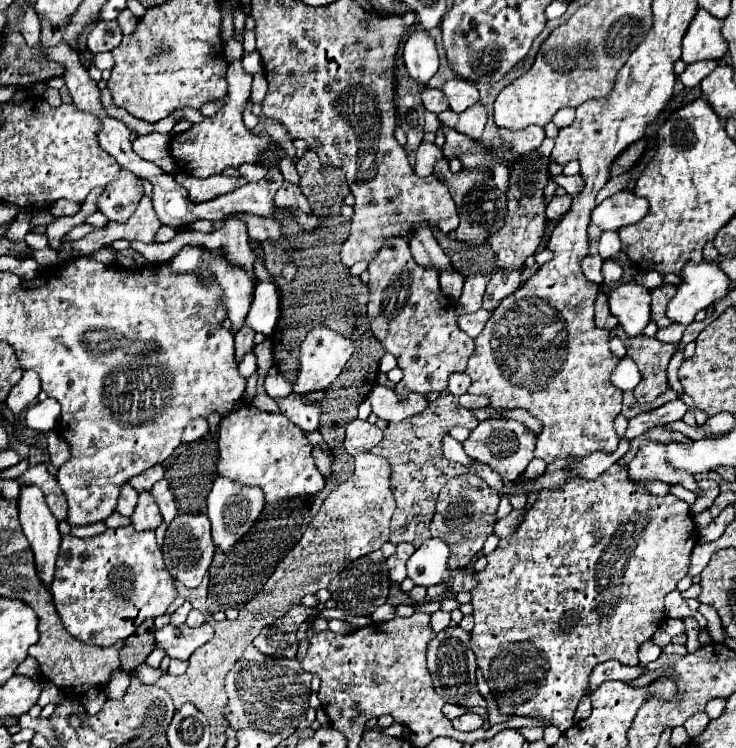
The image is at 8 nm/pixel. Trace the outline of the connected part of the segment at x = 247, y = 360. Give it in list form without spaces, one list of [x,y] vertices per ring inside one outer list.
[[[249,350],[249,352],[243,356],[243,360],[239,362],[239,372],[241,372],[243,378],[251,378],[251,376],[255,374],[255,370],[257,370],[257,364],[255,364],[255,352]]]

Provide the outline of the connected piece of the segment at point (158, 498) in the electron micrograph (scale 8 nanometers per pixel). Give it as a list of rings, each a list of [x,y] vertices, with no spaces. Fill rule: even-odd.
[[[159,480],[159,482],[153,486],[151,494],[153,494],[153,498],[155,498],[155,502],[157,502],[157,506],[159,506],[161,514],[163,514],[165,524],[171,524],[171,522],[175,520],[175,516],[177,516],[177,508],[175,508],[173,494],[171,494],[171,490],[169,490],[167,480]]]

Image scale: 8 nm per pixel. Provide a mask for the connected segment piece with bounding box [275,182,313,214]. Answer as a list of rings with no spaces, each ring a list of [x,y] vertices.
[[[283,182],[281,190],[275,194],[275,206],[277,208],[289,208],[289,210],[301,210],[311,214],[311,206],[307,202],[307,198],[303,196],[299,186],[291,186],[289,182]]]

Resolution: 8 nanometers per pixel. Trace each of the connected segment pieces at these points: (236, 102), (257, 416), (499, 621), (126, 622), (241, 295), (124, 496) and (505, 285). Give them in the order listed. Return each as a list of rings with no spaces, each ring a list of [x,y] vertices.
[[[235,60],[233,64],[229,64],[229,68],[227,68],[227,82],[229,82],[227,102],[213,116],[203,118],[201,124],[193,124],[187,132],[171,138],[169,152],[171,152],[179,172],[197,176],[197,178],[209,178],[213,174],[221,174],[227,166],[233,166],[233,168],[239,168],[241,164],[273,166],[285,156],[285,150],[271,136],[257,136],[257,134],[249,132],[249,128],[243,124],[243,110],[245,110],[245,104],[251,94],[251,78],[253,76],[243,70],[241,60]]]
[[[251,406],[239,408],[221,420],[217,444],[217,472],[235,482],[259,486],[265,492],[265,502],[279,502],[293,496],[313,496],[323,490],[325,478],[319,474],[311,458],[309,440],[303,430],[291,424],[291,420],[283,414],[267,414]]]
[[[614,464],[605,470],[597,480],[585,480],[579,477],[571,477],[571,480],[559,488],[559,490],[541,490],[535,504],[527,510],[521,524],[515,528],[515,532],[503,540],[499,540],[499,546],[487,554],[487,568],[483,572],[477,572],[479,586],[471,592],[473,596],[473,618],[475,628],[471,630],[471,648],[477,656],[477,664],[483,670],[483,676],[489,684],[507,684],[503,690],[495,692],[495,700],[503,714],[507,716],[531,716],[531,718],[547,718],[551,720],[561,732],[569,730],[575,720],[575,710],[579,700],[585,696],[585,688],[589,682],[591,670],[605,662],[605,660],[618,660],[627,666],[635,666],[639,663],[637,650],[643,642],[651,640],[651,636],[661,628],[665,620],[665,608],[663,600],[665,596],[677,588],[677,582],[687,576],[689,572],[689,556],[699,540],[699,532],[695,528],[693,516],[689,506],[675,498],[673,494],[661,498],[651,494],[647,488],[632,480],[629,480],[626,466]]]
[[[133,526],[109,528],[93,538],[63,536],[51,594],[65,628],[77,640],[95,646],[125,640],[143,620],[165,614],[177,596],[173,578],[157,548],[155,532],[137,532]]]
[[[187,246],[187,248],[183,248],[175,258],[171,258],[171,268],[173,268],[175,272],[195,272],[195,270],[199,270],[205,280],[209,280],[209,278],[213,276],[215,282],[217,282],[217,284],[223,288],[223,292],[225,292],[223,304],[225,304],[225,308],[229,310],[229,320],[232,322],[232,333],[236,334],[239,331],[239,325],[243,326],[245,316],[247,316],[247,312],[249,312],[249,308],[251,308],[253,290],[255,290],[255,282],[253,282],[253,278],[251,278],[245,270],[241,270],[241,268],[237,268],[237,266],[231,266],[221,250],[215,250],[215,252],[213,252],[213,250],[207,250],[207,248],[201,248],[201,246],[195,246],[195,248]]]
[[[125,484],[123,490],[121,490],[121,496],[119,496],[119,506],[117,506],[117,512],[123,514],[123,516],[131,516],[135,512],[135,502],[137,502],[137,492]]]
[[[497,270],[493,274],[493,278],[489,280],[489,286],[487,286],[487,292],[483,298],[483,308],[493,310],[503,298],[511,296],[517,288],[519,288],[519,270],[515,270],[515,272]]]

